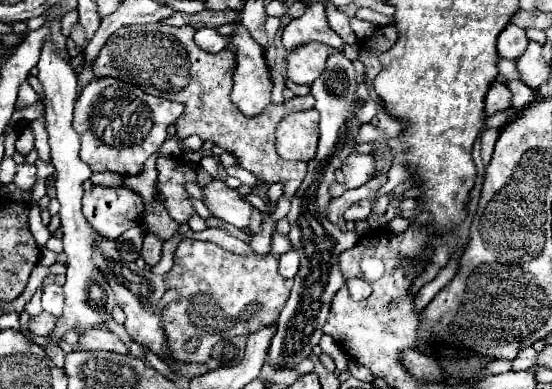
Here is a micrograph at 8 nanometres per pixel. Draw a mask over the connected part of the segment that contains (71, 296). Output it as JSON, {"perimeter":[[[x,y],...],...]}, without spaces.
{"perimeter":[[[46,39],[42,45],[40,61],[38,61],[38,79],[44,87],[44,107],[46,107],[46,129],[48,129],[48,141],[52,149],[52,163],[56,167],[56,199],[60,201],[60,219],[62,219],[62,231],[64,231],[64,253],[68,257],[66,261],[66,283],[64,283],[64,295],[66,295],[66,307],[62,317],[56,323],[56,329],[52,331],[54,337],[64,335],[68,329],[106,329],[106,321],[110,319],[110,313],[116,305],[116,297],[112,293],[112,287],[108,285],[106,277],[96,269],[92,257],[96,251],[96,231],[84,221],[82,215],[82,195],[84,195],[84,181],[90,179],[92,171],[84,161],[80,161],[80,137],[72,129],[72,107],[78,97],[76,89],[76,73],[70,65],[70,61],[62,55],[62,51],[56,47],[52,39]]]}

